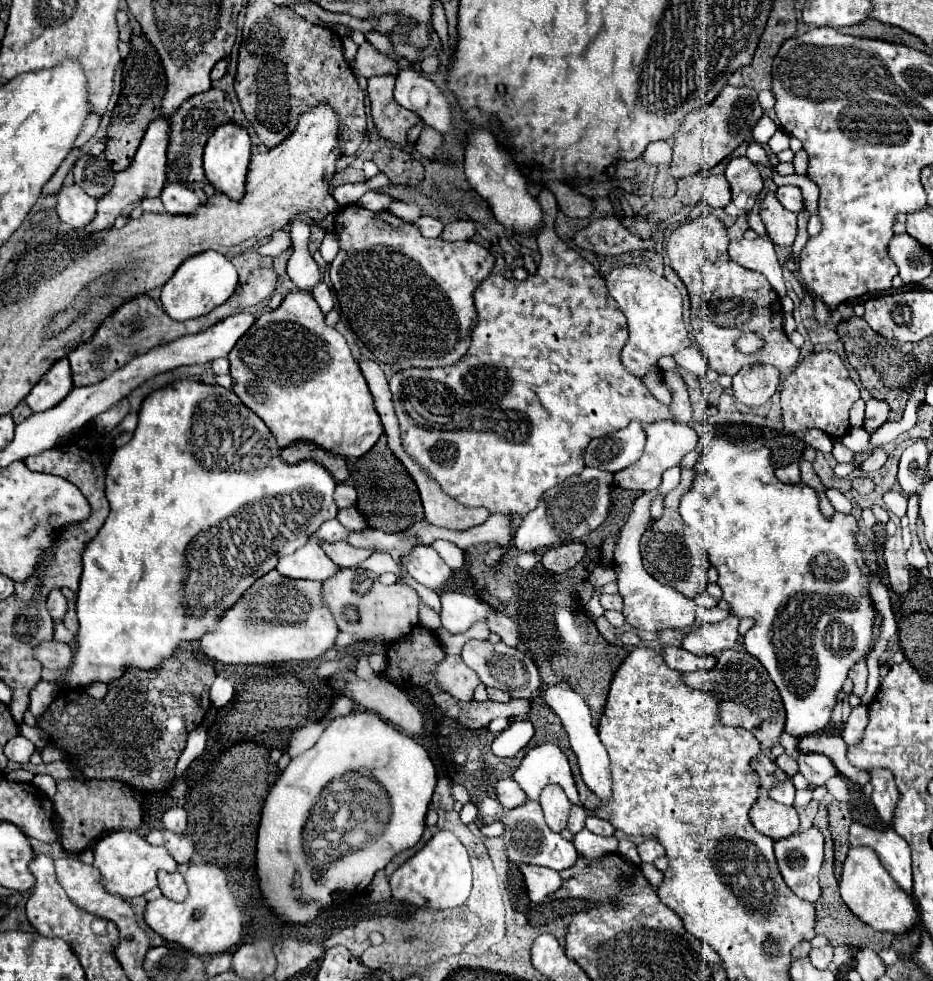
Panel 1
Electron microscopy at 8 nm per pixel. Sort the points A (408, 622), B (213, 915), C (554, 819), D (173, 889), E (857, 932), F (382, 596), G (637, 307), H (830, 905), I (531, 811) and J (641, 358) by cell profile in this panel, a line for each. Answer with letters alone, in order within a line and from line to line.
A F
B
C
D
E H
G J
I

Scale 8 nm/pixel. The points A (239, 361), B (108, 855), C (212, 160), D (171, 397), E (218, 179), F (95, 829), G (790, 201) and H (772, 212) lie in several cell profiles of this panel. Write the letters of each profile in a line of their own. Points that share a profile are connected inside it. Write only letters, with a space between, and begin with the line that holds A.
A
B
C E
D
F
G
H

